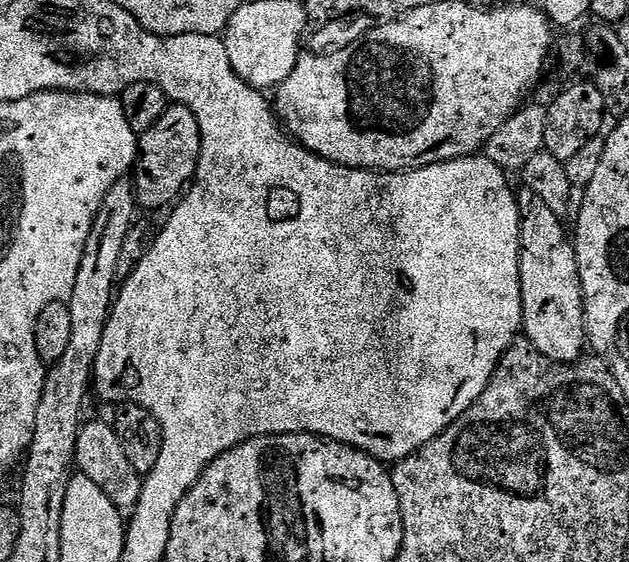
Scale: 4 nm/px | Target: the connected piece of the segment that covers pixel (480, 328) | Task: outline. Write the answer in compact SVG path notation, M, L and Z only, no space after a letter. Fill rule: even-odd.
M491 156L458 157L455 161L438 162L424 169L410 169L403 173L348 169L344 165L333 165L331 161L324 161L320 164L320 169L312 169L312 173L316 173L312 181L320 181L320 185L312 185L312 189L316 189L316 197L308 197L308 201L304 201L308 209L304 209L304 205L300 205L300 201L292 201L292 197L288 197L288 201L268 201L268 197L264 197L264 181L252 181L252 185L248 185L248 177L244 177L244 185L236 185L236 189L232 189L232 181L224 177L224 169L220 169L220 161L200 161L200 166L196 168L194 184L183 194L179 204L171 210L172 218L165 223L164 230L161 231L156 242L149 247L148 254L137 263L136 270L128 277L128 282L124 286L122 284L119 286L108 316L106 336L101 339L104 345L104 354L101 356L102 370L106 377L116 379L117 384L132 392L133 402L140 401L141 407L146 412L152 413L151 420L159 425L161 453L213 453L214 456L221 457L226 451L241 448L244 441L255 437L279 439L290 433L306 433L338 441L354 449L361 449L363 453L369 453L381 463L403 461L405 457L417 453L423 445L429 445L440 433L445 433L455 425L456 420L479 399L482 391L486 391L505 353L517 344L524 328L522 287L520 286L520 202L517 190L512 190L512 185L508 182L509 174L496 165Z

